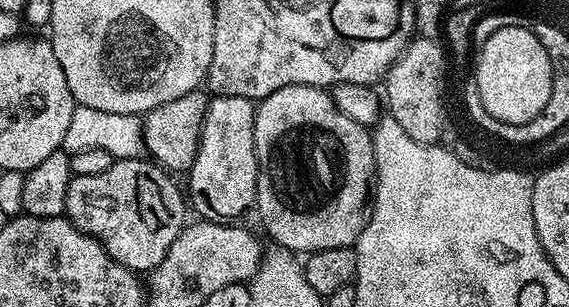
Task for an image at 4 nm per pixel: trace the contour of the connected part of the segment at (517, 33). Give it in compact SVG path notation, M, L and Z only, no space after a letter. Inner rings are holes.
M523 24L502 28L486 40L484 46L479 47L480 59L476 62L476 74L474 81L477 84L477 92L481 102L490 116L497 118L506 124L526 124L534 120L546 108L546 100L550 100L550 88L552 87L552 65L550 56L546 56L546 48L542 48L540 38L535 29L528 30Z

